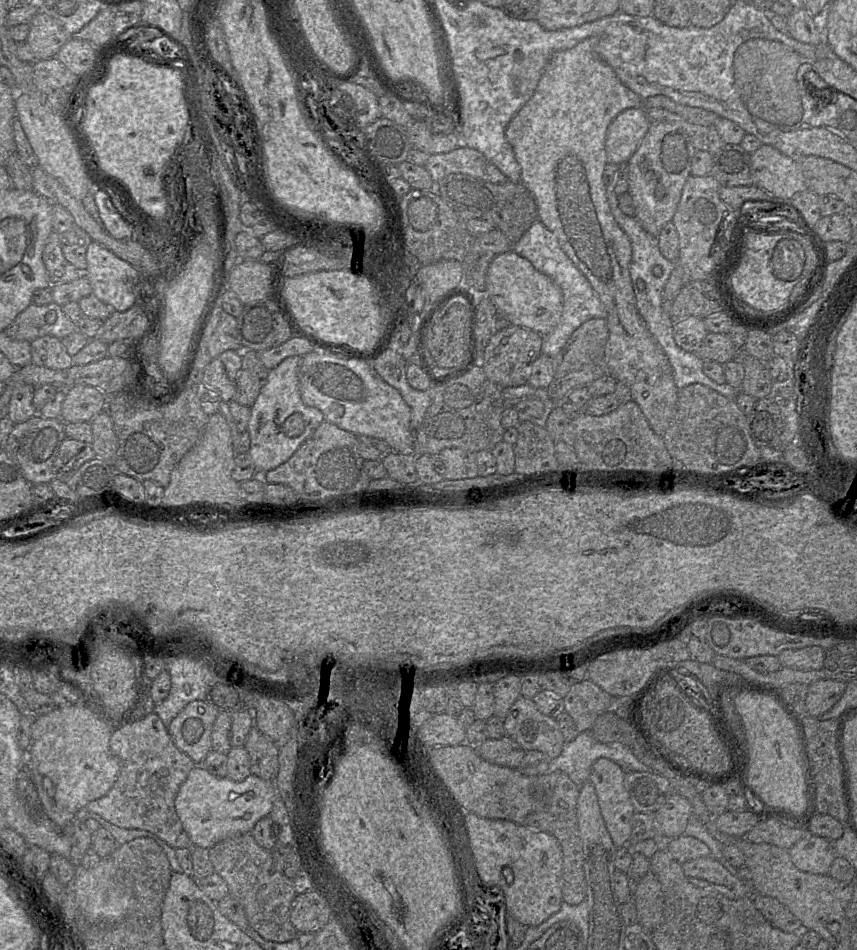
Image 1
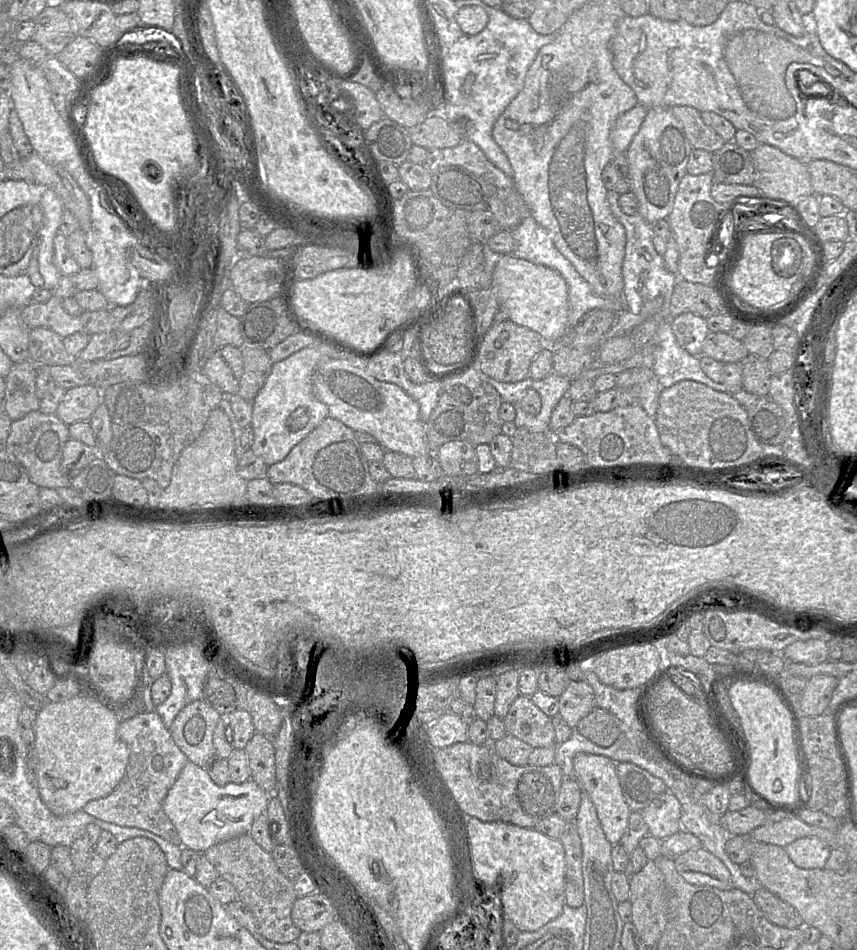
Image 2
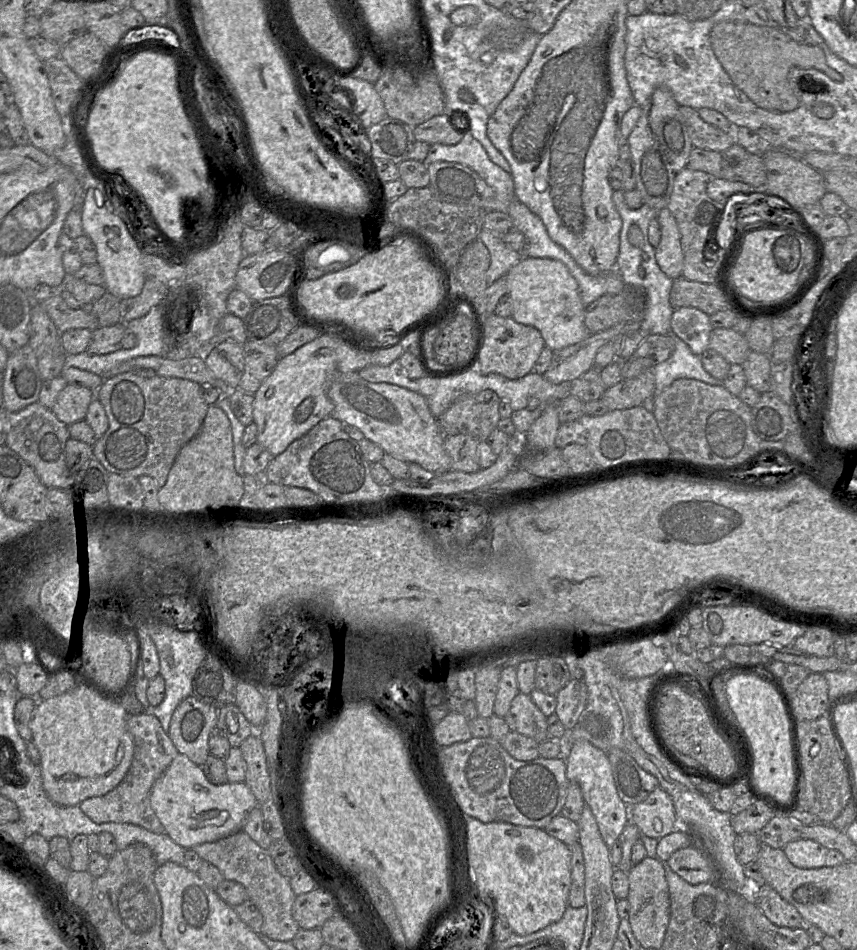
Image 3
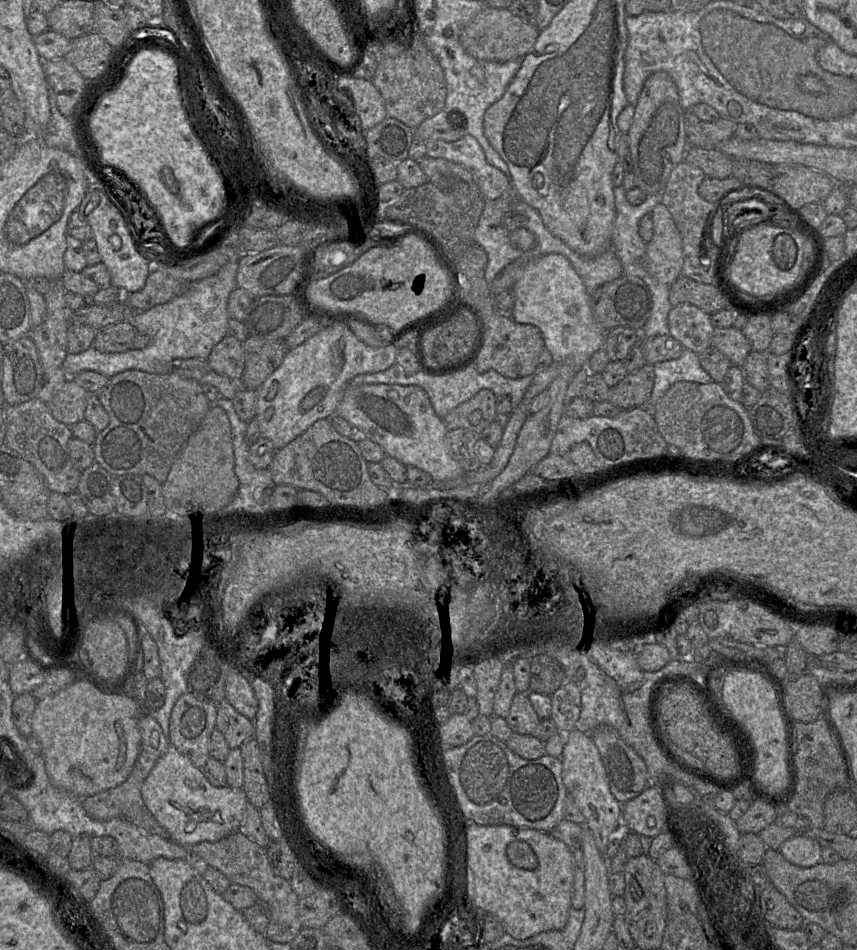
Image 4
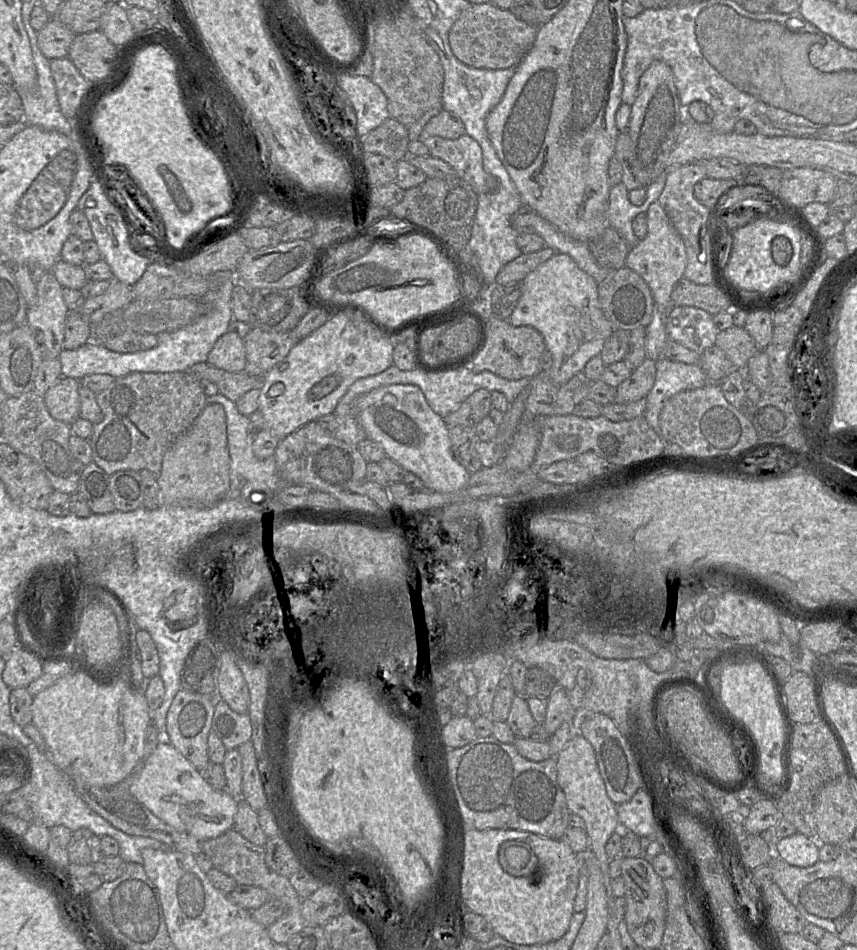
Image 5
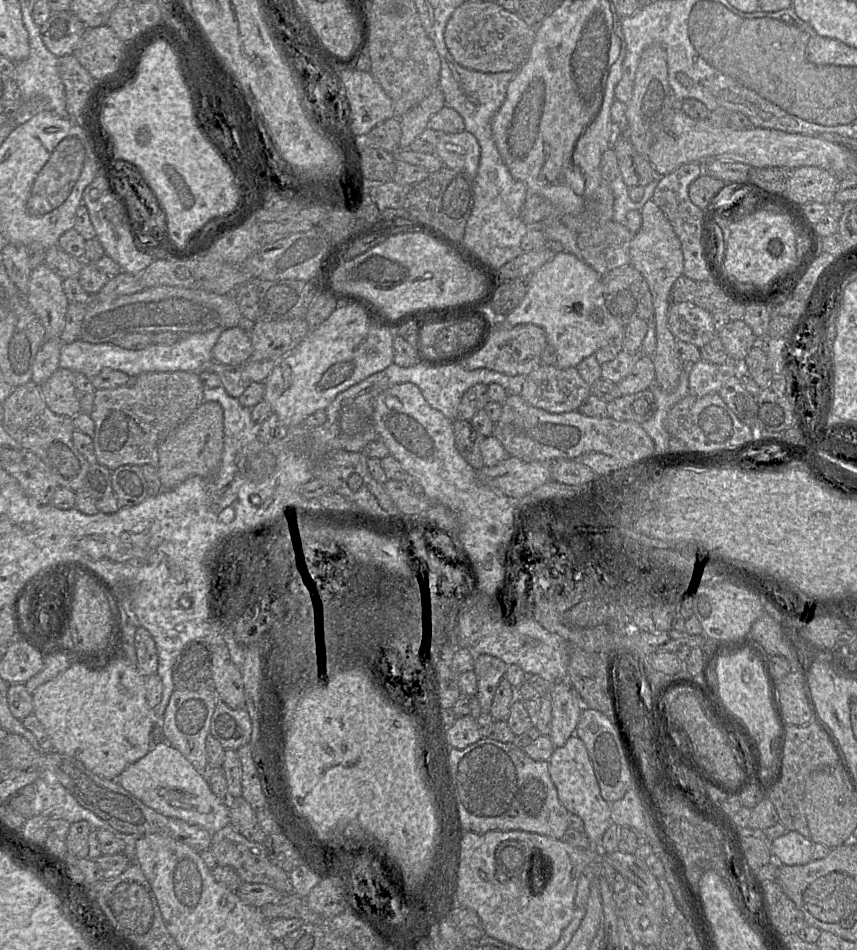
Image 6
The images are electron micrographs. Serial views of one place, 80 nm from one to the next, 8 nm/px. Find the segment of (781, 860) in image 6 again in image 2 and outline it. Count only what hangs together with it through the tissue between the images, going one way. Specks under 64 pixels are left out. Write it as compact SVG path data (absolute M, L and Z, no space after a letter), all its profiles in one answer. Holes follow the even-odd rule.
M817 837L799 838L785 848L791 861L802 869L823 869L831 849Z

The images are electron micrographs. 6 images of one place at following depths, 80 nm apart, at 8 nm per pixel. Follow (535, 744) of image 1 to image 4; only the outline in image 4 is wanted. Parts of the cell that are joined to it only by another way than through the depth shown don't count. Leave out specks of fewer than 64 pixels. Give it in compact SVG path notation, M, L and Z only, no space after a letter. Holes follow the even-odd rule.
M516 693L513 697L506 721L513 733L535 736L535 730L540 719L527 693Z

